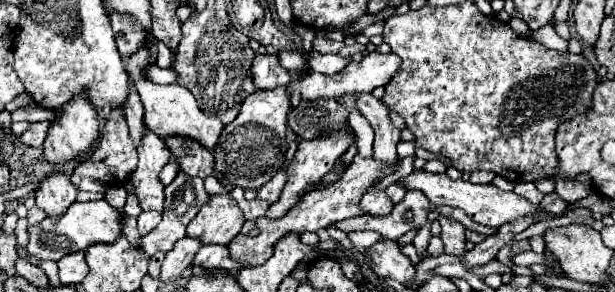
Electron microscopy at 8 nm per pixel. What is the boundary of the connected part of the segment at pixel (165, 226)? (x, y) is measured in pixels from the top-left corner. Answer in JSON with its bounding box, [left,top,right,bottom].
[141,174,211,254]

